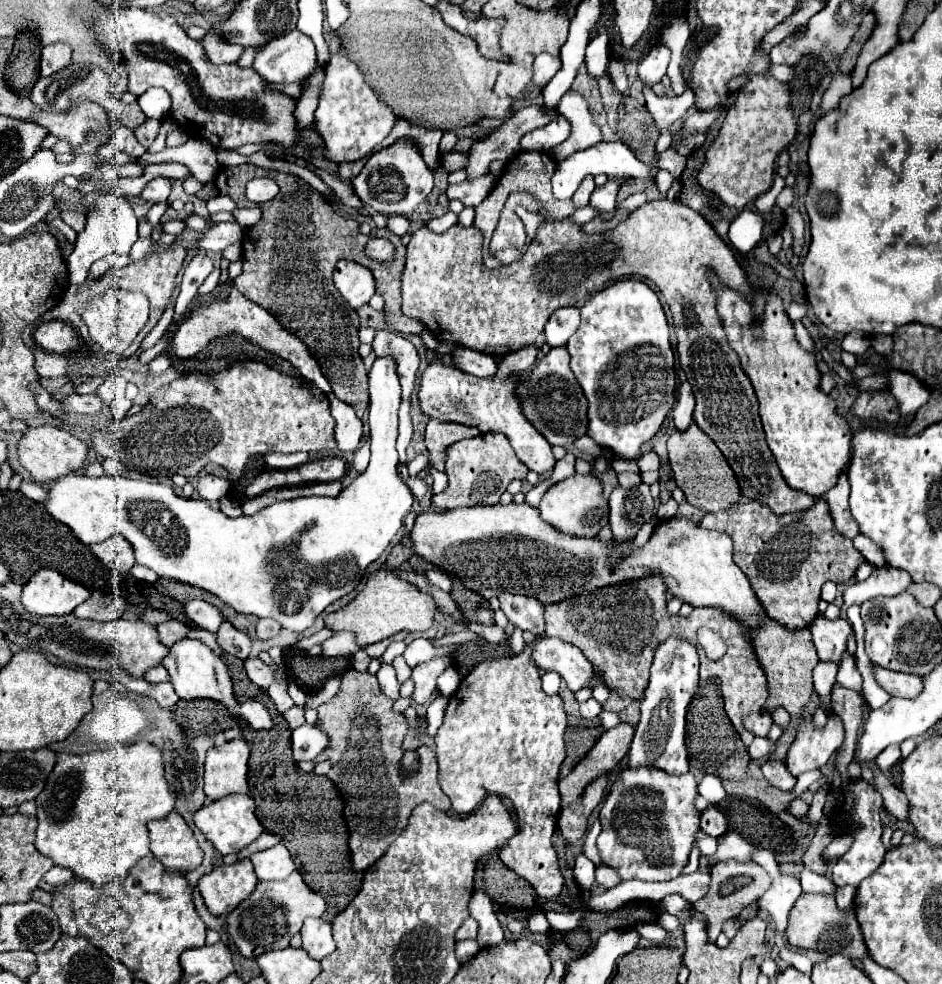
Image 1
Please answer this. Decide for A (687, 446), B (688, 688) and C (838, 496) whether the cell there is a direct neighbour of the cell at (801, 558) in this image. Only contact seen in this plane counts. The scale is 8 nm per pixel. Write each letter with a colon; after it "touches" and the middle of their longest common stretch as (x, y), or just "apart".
A: touches (724, 508)
B: apart
C: touches (833, 521)

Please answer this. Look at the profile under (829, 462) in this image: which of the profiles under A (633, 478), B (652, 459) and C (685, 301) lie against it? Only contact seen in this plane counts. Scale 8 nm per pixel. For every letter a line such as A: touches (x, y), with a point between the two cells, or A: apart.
A: apart
B: apart
C: touches (746, 372)

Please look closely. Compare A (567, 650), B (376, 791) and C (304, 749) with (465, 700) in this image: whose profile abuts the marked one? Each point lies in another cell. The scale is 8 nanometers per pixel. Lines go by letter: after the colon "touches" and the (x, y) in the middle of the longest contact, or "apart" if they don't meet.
A: touches (536, 665)
B: touches (438, 780)
C: apart

